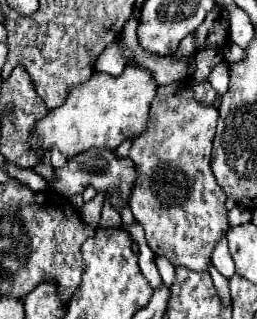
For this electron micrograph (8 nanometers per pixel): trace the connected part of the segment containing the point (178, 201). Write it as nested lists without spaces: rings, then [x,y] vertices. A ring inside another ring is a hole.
[[[174,82],[168,86],[158,86],[156,98],[150,108],[150,126],[142,138],[132,142],[128,158],[134,162],[138,178],[132,186],[130,194],[130,210],[138,224],[142,224],[146,232],[146,242],[154,256],[168,258],[174,266],[186,266],[196,272],[204,272],[210,264],[210,254],[220,240],[220,236],[228,230],[228,212],[224,208],[226,194],[216,184],[216,178],[210,170],[210,150],[212,138],[216,130],[218,110],[208,104],[200,104],[194,98],[194,92],[184,82]]]

